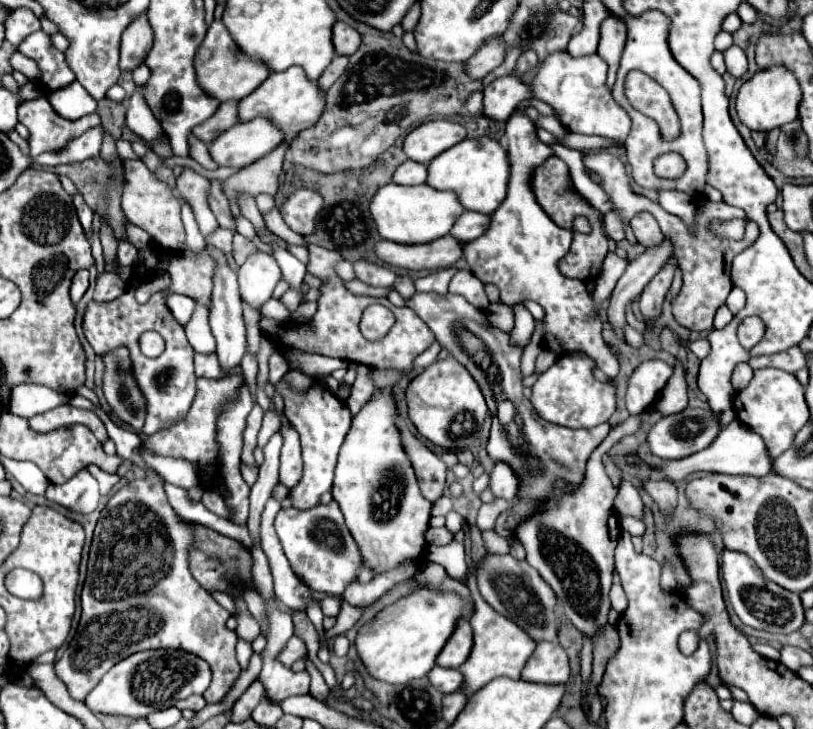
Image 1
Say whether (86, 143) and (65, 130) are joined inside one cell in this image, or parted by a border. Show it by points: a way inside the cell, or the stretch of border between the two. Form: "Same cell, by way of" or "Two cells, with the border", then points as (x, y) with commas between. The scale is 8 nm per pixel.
Two cells, with the border (35, 158), (44, 153), (64, 150), (64, 147), (67, 147), (72, 139), (79, 138), (87, 130), (100, 125)

